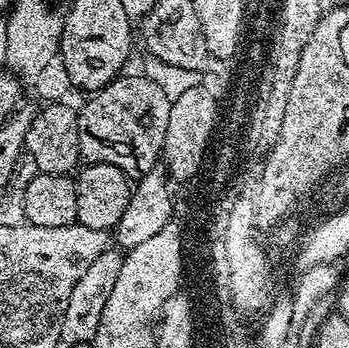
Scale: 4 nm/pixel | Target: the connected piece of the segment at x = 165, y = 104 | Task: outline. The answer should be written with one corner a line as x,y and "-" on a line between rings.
119,75
108,86
89,97
83,108
77,109
78,129
80,130
80,157
86,164
107,164
116,166
128,178
146,177
157,169
165,146
165,131
168,130
169,110
171,100
156,82
147,76
128,77

